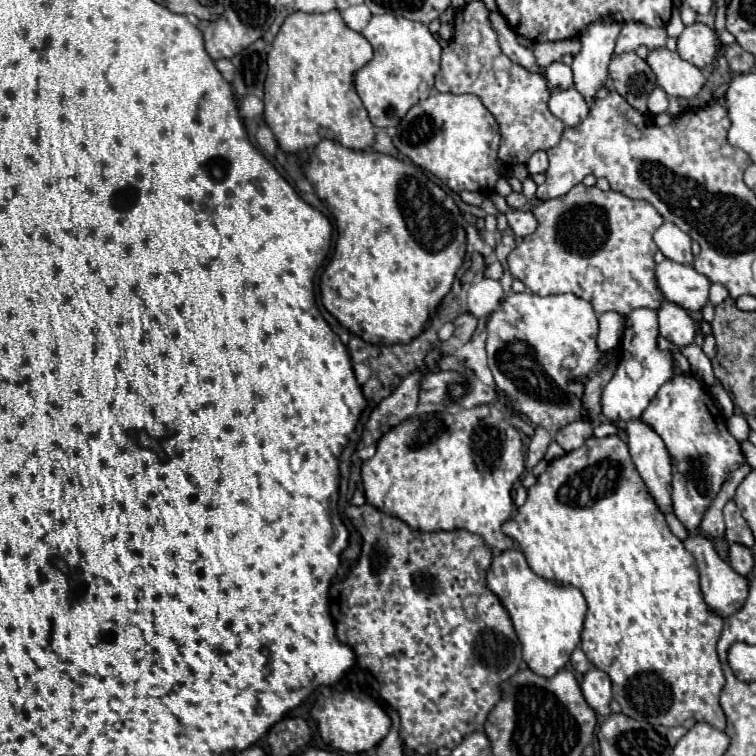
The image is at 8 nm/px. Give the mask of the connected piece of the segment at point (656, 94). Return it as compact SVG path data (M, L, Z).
M656 89L652 91L652 95L648 97L648 111L652 115L658 115L658 113L664 113L668 109L668 95L664 89Z

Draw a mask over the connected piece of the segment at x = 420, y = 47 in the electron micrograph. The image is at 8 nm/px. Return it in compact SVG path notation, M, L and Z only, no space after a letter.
M374 15L362 35L374 47L374 59L358 71L354 79L356 91L376 127L396 127L412 105L432 93L442 47L424 23L396 15Z

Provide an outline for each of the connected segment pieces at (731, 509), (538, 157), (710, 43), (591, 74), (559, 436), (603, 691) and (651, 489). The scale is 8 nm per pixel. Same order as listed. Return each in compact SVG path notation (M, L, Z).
M730 499L726 505L724 505L724 521L726 521L726 541L728 543L744 543L748 547L754 545L754 537L752 537L752 531L750 527L746 525L740 509L736 507L734 499Z
M536 151L530 161L526 163L530 175L536 175L536 173L544 173L548 169L548 157L546 157L546 151Z
M694 23L686 27L684 33L678 37L678 55L700 69L710 67L718 57L714 31L704 23Z
M598 21L580 35L582 49L574 57L574 89L584 97L588 105L594 103L594 95L604 87L608 79L608 63L612 59L614 43L620 33L620 23Z
M576 421L570 423L568 427L562 427L556 433L556 443L564 449L564 451L574 451L576 447L582 447L586 439L590 439L594 435L594 427L588 421Z
M590 669L582 679L582 693L588 705L598 713L608 717L610 715L610 701L612 701L612 681L600 669Z
M640 419L630 421L626 431L630 457L644 479L650 497L664 515L672 513L672 467L664 441Z

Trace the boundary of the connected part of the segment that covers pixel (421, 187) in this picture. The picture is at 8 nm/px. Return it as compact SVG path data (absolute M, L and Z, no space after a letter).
M322 139L316 145L314 157L308 161L306 165L306 177L308 181L312 181L316 195L328 205L332 207L332 217L336 221L338 227L338 241L334 247L334 255L332 261L328 263L326 271L320 277L320 295L322 295L322 303L328 309L328 313L332 313L346 329L350 329L352 333L356 333L358 337L362 337L368 343L374 345L396 345L396 343L410 343L412 339L416 339L422 331L428 329L432 317L436 315L436 309L440 305L440 301L444 299L444 295L450 291L452 283L454 283L454 275L460 269L462 261L464 261L464 251L466 251L466 233L464 233L464 219L460 215L460 209L456 207L456 203L452 201L452 197L440 189L434 181L428 179L428 175L416 167L416 165L406 165L396 157L390 155L382 155L376 151L352 151L342 147L336 141L330 139Z

